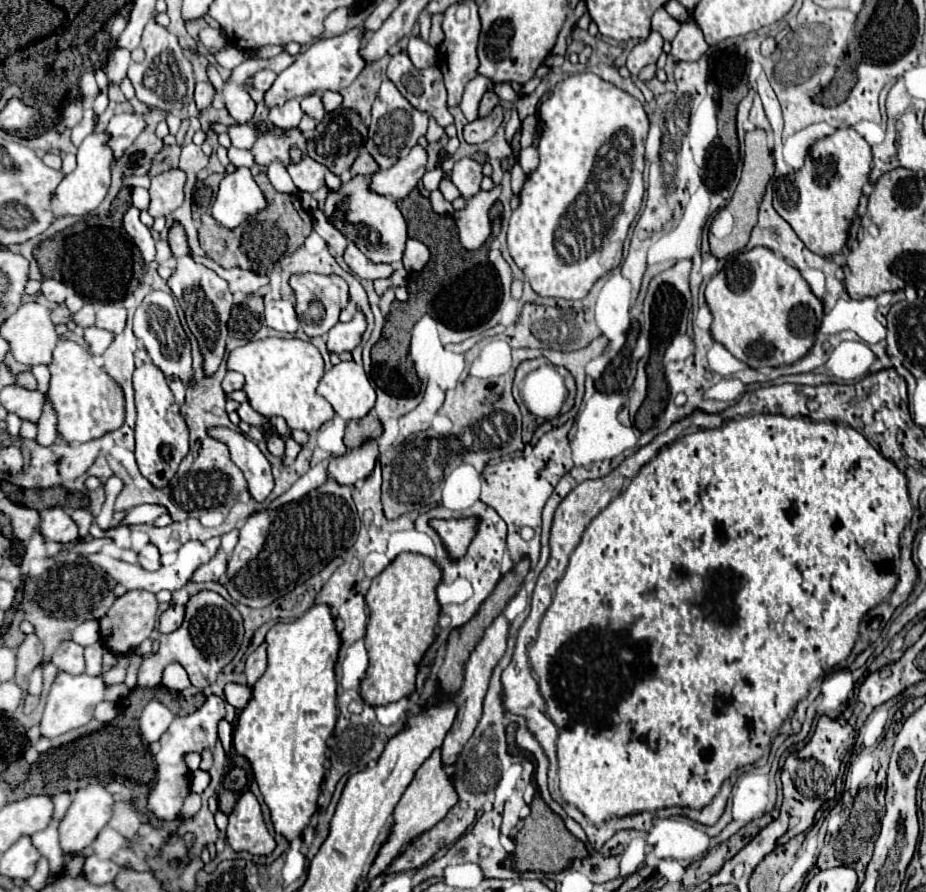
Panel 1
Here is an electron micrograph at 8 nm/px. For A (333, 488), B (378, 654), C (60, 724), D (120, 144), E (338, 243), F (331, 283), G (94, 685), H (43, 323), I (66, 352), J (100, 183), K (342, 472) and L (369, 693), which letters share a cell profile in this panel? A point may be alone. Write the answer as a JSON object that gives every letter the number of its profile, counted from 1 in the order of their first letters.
{"A":1,"B":2,"C":3,"D":4,"E":5,"F":6,"G":3,"H":7,"I":8,"J":9,"K":10,"L":2}

